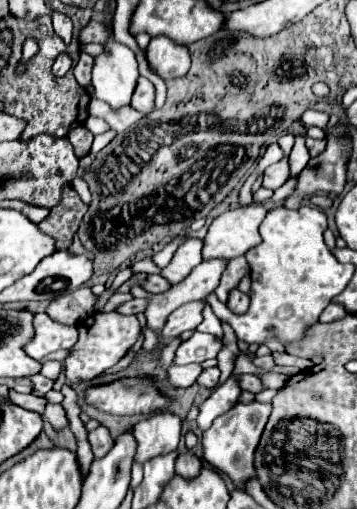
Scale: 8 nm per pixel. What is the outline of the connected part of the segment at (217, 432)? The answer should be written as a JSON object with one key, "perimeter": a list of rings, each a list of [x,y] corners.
{"perimeter":[[[238,402],[230,412],[218,416],[212,428],[202,434],[202,460],[216,472],[226,474],[232,480],[234,488],[238,490],[244,490],[246,482],[256,478],[254,476],[254,452],[256,452],[258,440],[264,432],[270,412],[272,412],[272,404],[252,402],[246,406]]]}

